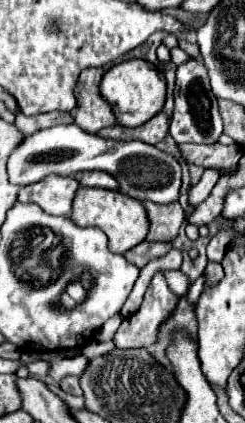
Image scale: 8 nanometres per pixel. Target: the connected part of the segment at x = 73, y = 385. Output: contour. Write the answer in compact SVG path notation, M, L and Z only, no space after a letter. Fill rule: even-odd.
M65 376L61 380L61 388L69 394L75 394L75 396L81 396L81 386L79 386L79 378L77 376Z

